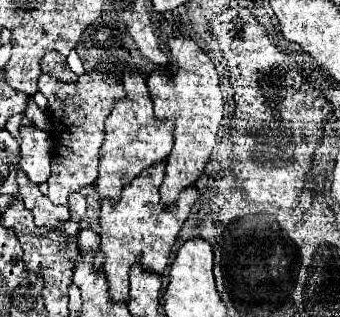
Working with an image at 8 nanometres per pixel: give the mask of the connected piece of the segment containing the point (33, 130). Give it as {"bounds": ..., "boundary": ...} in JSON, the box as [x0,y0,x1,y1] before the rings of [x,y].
{"bounds":[19,127,53,183],"boundary":[[[19,127],[21,131],[21,157],[19,169],[33,181],[43,183],[51,175],[51,153],[53,153],[53,139],[47,131],[37,127]]]}

